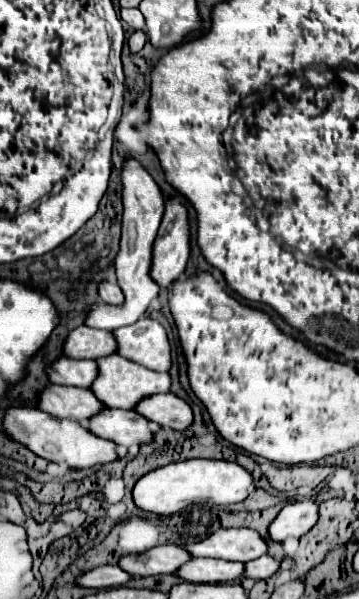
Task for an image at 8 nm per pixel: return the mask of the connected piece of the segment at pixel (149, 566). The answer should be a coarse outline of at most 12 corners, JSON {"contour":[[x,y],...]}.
{"contour":[[175,544],[129,554],[119,566],[135,578],[173,574],[193,560]]}

